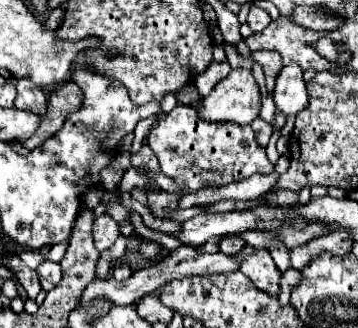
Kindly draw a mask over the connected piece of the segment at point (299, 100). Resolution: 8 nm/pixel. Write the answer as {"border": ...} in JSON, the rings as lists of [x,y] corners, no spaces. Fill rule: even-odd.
{"border":[[[290,63],[280,71],[274,87],[274,103],[286,115],[296,115],[306,107],[308,93],[298,63]]]}

